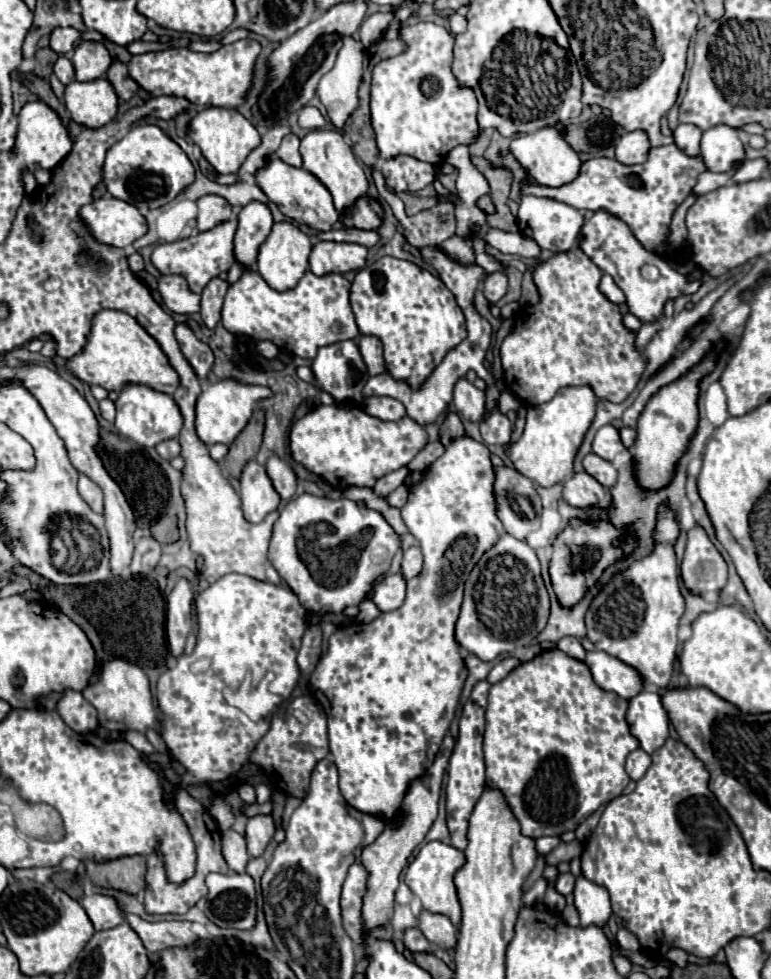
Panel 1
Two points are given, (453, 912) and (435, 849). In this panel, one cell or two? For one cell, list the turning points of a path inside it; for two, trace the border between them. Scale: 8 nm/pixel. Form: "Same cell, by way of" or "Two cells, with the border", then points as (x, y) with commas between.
Same cell, by way of (449, 891), (449, 857)

